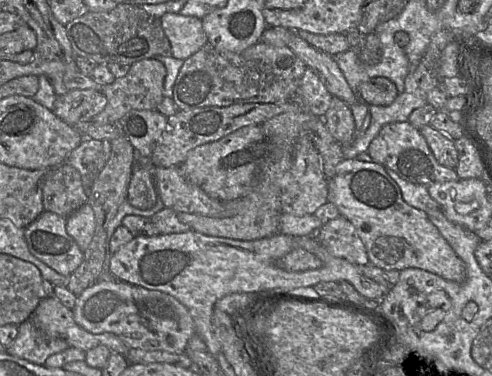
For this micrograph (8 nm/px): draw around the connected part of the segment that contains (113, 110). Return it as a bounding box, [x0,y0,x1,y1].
[91,59,166,125]

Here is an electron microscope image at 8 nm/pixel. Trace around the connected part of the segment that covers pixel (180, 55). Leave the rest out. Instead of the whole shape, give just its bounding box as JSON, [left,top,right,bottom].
[160,13,208,60]

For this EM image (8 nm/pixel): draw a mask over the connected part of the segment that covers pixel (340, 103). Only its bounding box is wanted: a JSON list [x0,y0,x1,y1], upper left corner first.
[323,97,357,146]

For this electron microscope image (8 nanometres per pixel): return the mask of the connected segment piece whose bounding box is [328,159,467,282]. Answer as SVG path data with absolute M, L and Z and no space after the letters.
M343 159L336 166L334 177L328 179L328 201L337 207L341 216L354 225L366 247L371 264L385 271L419 268L454 282L463 282L466 279L467 270L464 262L429 220L427 214L412 207L403 199L400 187L389 176L383 165Z

